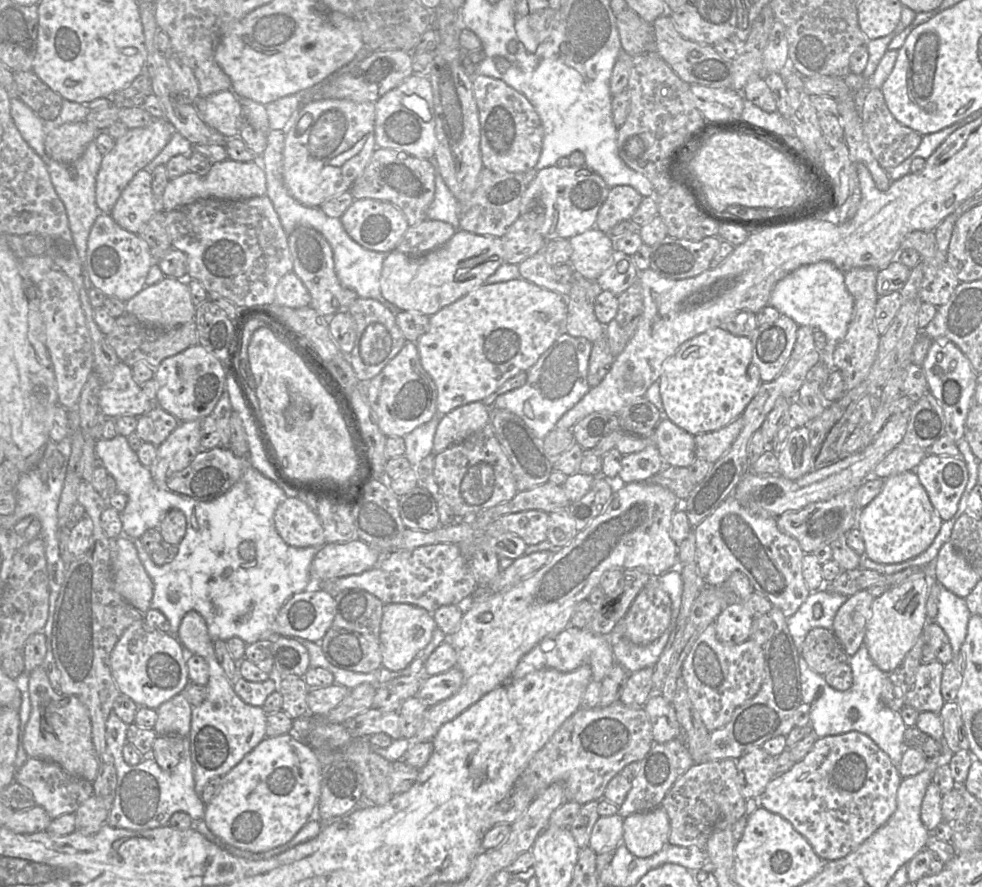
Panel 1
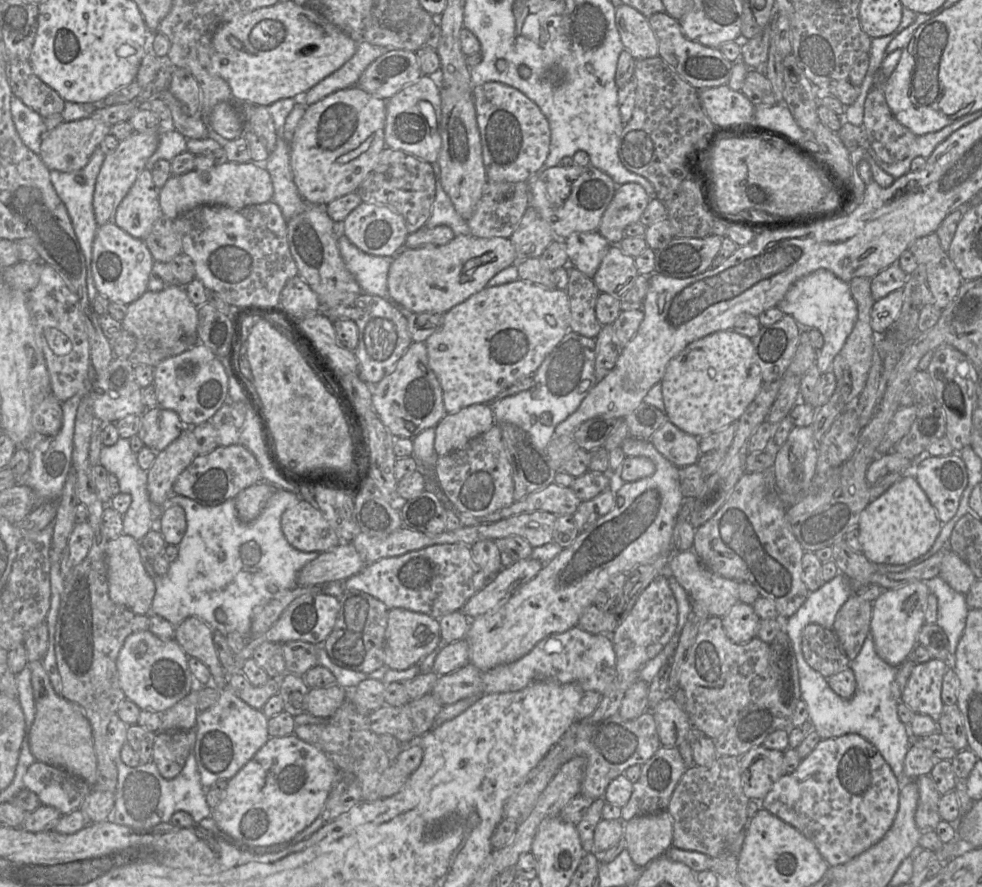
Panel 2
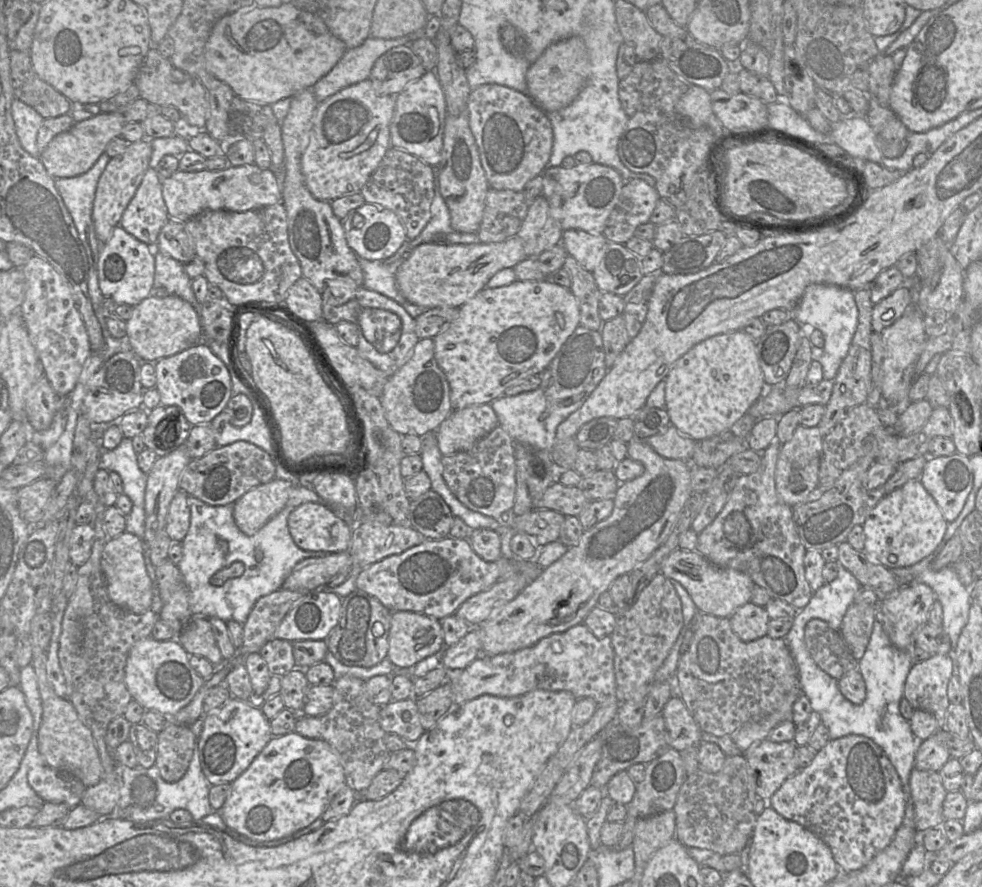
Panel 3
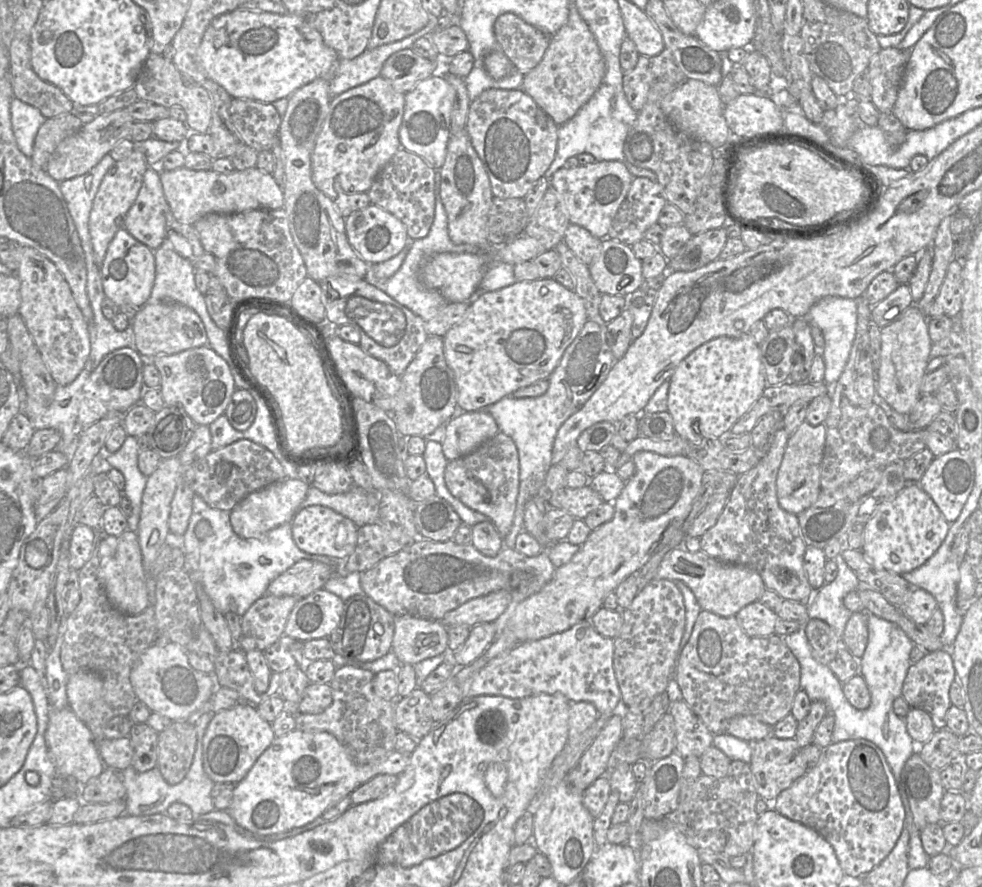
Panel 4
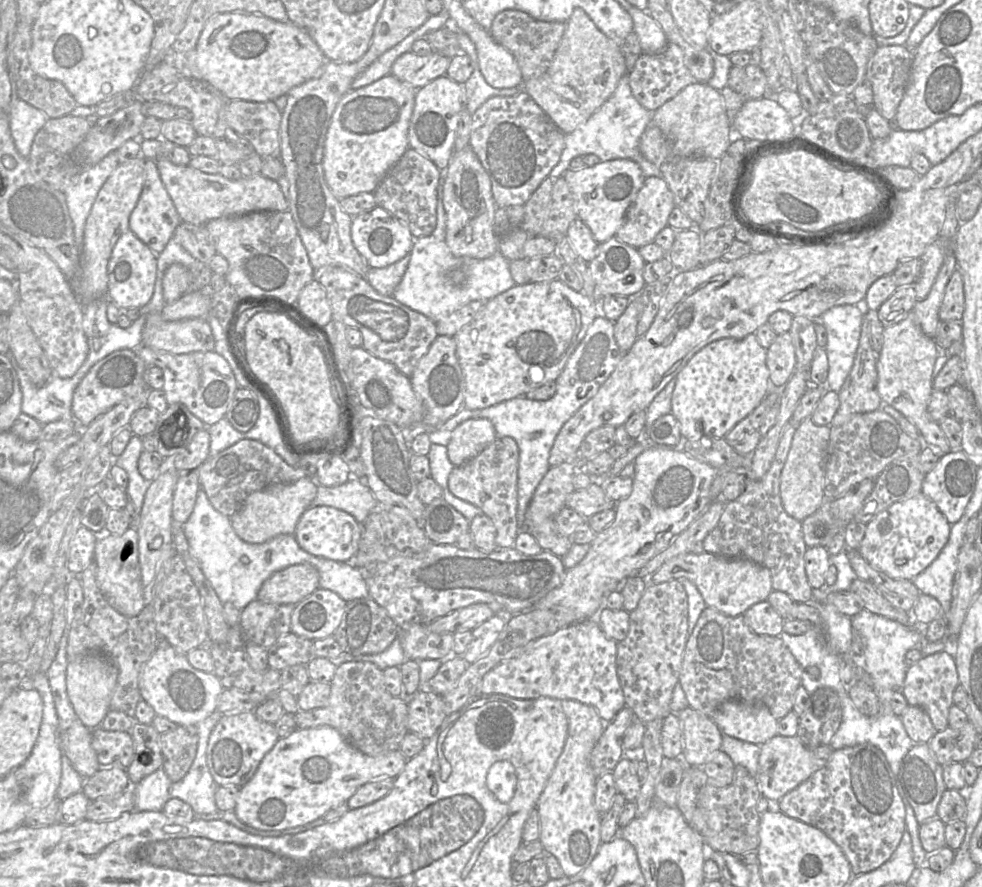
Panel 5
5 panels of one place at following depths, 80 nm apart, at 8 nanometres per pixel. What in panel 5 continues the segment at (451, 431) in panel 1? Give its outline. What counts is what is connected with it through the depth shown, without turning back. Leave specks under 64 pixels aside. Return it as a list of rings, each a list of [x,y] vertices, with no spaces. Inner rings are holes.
[[[486,418],[468,419],[452,432],[447,448],[449,461],[461,466],[476,457],[496,438],[493,423]]]

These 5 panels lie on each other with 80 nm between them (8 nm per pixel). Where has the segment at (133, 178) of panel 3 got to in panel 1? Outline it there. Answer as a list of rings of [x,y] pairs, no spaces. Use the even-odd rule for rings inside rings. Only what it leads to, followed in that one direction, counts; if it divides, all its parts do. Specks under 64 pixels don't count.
[[[154,118],[144,127],[131,128],[115,140],[112,150],[103,156],[96,176],[96,204],[103,213],[110,213],[122,191],[136,173],[146,166],[161,152],[175,132],[173,125],[166,118]]]

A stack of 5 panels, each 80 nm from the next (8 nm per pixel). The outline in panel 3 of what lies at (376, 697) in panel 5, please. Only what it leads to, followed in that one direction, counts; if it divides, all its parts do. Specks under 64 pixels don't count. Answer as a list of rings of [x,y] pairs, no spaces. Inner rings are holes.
[[[349,675],[335,679],[331,684],[334,687],[332,708],[321,716],[306,715],[298,718],[295,723],[296,733],[306,738],[323,740],[337,751],[347,776],[347,784],[350,784],[358,796],[386,768],[391,753],[385,744],[387,733],[379,723],[381,706],[369,700],[365,682]]]

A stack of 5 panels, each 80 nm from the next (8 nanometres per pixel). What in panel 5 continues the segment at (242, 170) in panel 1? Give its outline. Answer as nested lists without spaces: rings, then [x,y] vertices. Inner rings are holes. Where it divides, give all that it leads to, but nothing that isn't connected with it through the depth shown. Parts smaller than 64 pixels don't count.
[[[167,157],[158,158],[156,164],[162,183],[171,197],[182,222],[205,225],[210,220],[252,212],[289,211],[289,202],[285,199],[277,181],[261,174],[231,180],[219,173],[204,173],[189,164],[176,165]]]

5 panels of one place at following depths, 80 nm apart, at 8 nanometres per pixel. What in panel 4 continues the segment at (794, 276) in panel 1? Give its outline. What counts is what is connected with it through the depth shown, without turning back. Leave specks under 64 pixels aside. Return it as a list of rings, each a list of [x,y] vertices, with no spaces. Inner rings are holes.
[[[828,296],[821,299],[816,304],[814,304],[809,310],[809,313],[806,317],[801,317],[801,318],[806,318],[806,320],[811,325],[818,326],[823,332],[824,339],[825,339],[825,346],[823,348],[824,351],[823,359],[825,362],[824,382],[828,386],[833,386],[838,381],[848,362],[851,348],[856,336],[857,313],[858,313],[857,304],[855,299],[839,297],[839,296]]]

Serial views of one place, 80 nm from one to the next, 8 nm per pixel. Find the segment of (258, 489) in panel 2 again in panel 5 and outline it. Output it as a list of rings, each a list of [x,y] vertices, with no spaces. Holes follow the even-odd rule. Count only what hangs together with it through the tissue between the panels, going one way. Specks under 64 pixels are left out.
[[[304,477],[294,482],[269,485],[252,492],[242,506],[230,517],[235,533],[245,542],[264,543],[282,535],[293,534],[301,515],[315,499],[318,484],[315,479]]]

